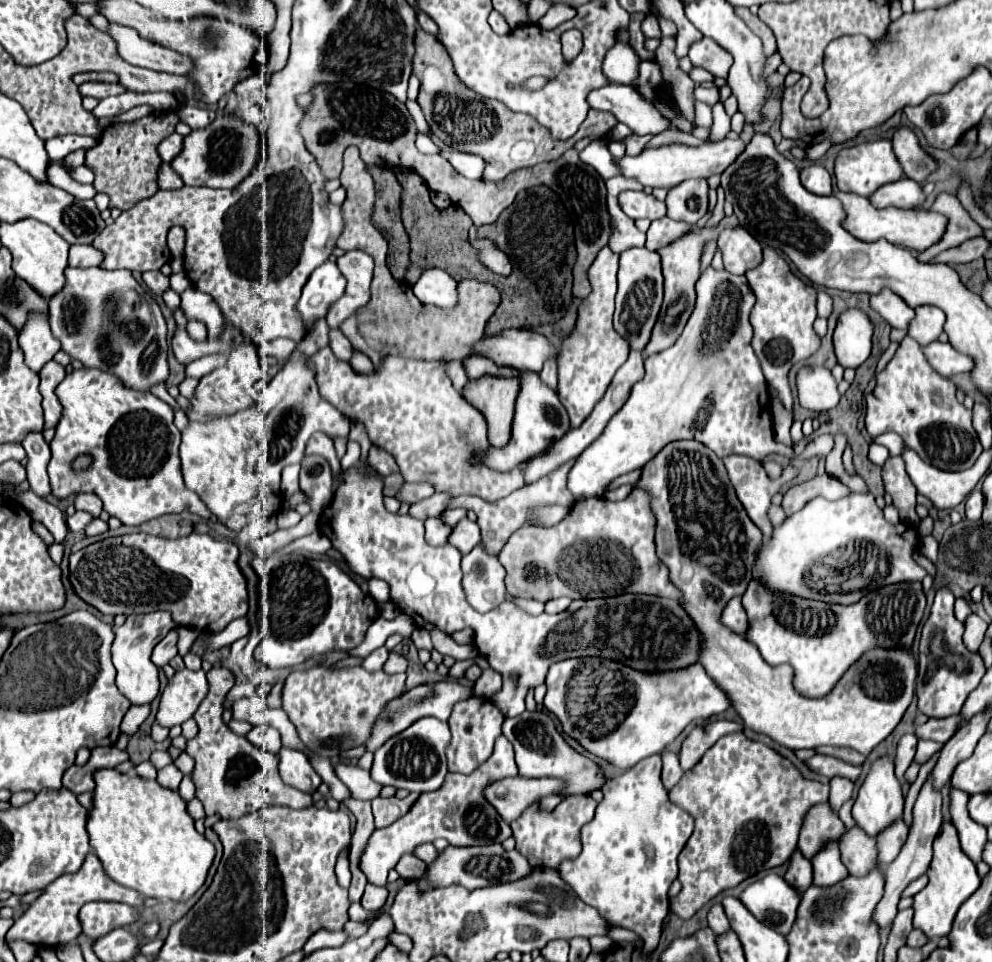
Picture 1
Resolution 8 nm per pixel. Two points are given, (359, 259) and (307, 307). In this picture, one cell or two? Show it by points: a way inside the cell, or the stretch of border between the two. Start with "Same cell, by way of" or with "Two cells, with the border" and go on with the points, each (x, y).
Two cells, with the border (326, 319), (330, 307), (336, 301), (339, 301), (346, 292), (347, 279), (342, 275), (337, 263)

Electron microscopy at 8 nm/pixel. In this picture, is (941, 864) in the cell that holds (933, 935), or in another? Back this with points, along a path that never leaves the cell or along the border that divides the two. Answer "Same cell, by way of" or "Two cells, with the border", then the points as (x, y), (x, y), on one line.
Same cell, by way of (934, 932), (934, 915)

